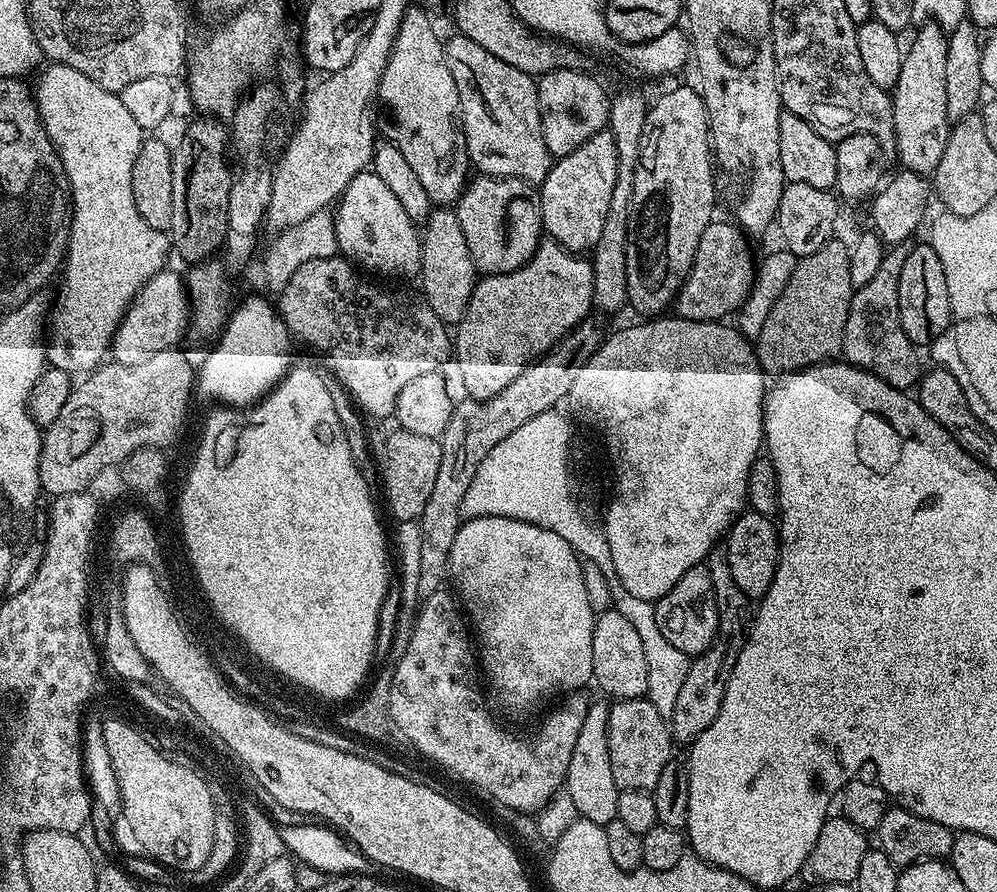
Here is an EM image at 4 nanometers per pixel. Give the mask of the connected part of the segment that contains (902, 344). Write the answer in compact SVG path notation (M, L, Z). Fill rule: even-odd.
M914 238L904 239L893 245L886 253L878 271L870 278L866 286L858 288L852 295L851 308L847 314L844 331L843 357L849 364L864 368L876 377L882 378L888 385L900 391L913 389L921 379L919 349L909 340L901 324L898 310L898 283L902 267L916 248Z

